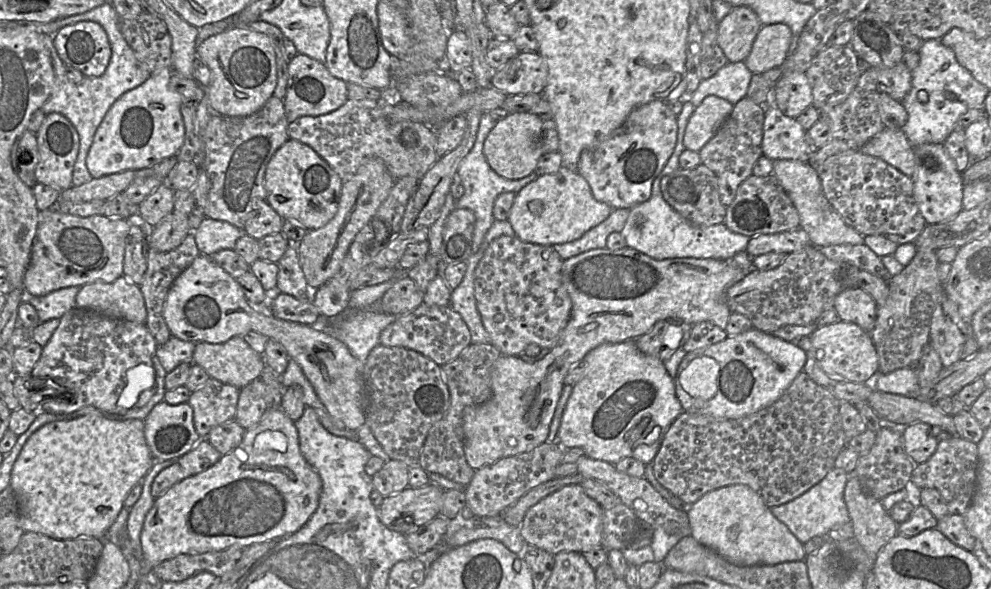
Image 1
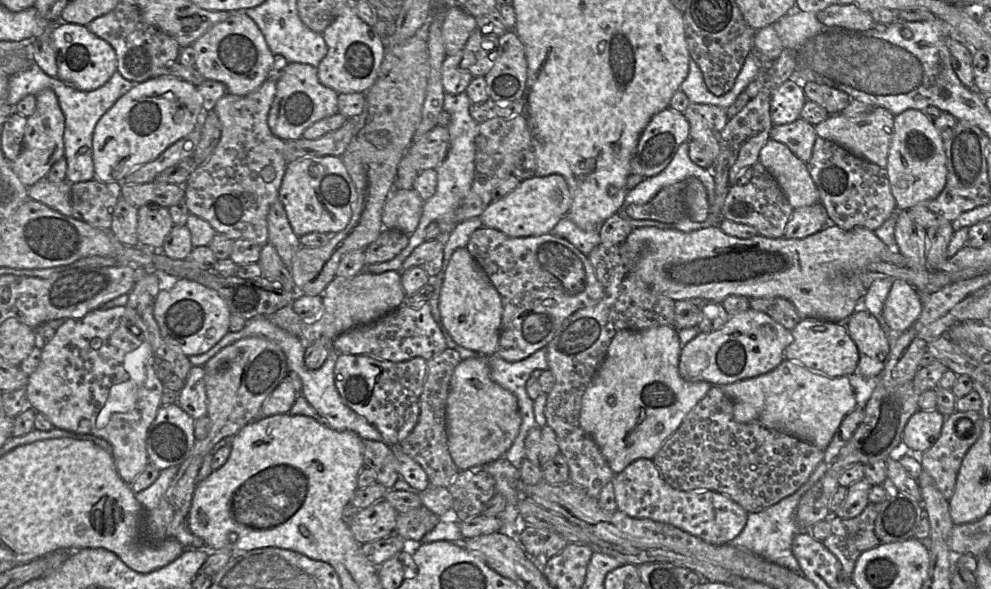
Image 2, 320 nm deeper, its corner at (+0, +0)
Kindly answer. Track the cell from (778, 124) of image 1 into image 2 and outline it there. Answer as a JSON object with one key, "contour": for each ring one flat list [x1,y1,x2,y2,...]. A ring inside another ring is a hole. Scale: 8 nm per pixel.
{"contour":[[802,118,783,125,773,125,770,139,785,144,802,162,808,163,817,138,815,126]]}

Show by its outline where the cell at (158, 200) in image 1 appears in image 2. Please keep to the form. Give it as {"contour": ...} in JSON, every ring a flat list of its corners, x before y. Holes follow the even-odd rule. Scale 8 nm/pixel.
{"contour":[[158,205,138,208,137,238,140,246,161,251,173,226,168,208]]}

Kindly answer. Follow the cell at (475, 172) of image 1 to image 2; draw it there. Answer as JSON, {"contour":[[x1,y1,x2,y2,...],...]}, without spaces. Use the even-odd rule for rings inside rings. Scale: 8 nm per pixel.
{"contour":[[465,91,457,95,452,95,449,93,444,94,443,111,448,112,451,116,451,121,446,126,450,136,450,145,445,159,441,162,441,164,434,168,437,173,436,191,433,196,424,201,421,218,419,220,416,230,409,235,408,245,396,257,389,261,365,265,365,267,363,268,363,272,380,274,386,271,400,271,404,260,411,254,411,252,416,247,425,242,425,231,429,223,438,223,440,227,440,238,436,239,440,239,441,241,447,239,451,231,458,224,455,223,455,211,461,206,464,199,468,195,474,177,475,137,478,132,479,123,477,123,470,115,469,109,471,105,472,102,470,101]]}

